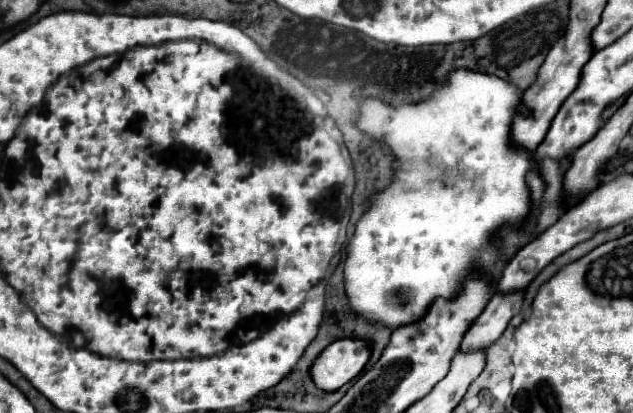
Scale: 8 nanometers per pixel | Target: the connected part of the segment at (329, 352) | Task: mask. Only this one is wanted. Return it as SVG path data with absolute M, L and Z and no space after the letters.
M347 337L333 341L323 349L321 357L311 367L315 385L323 391L337 391L351 379L355 379L371 357L371 345L365 339Z

